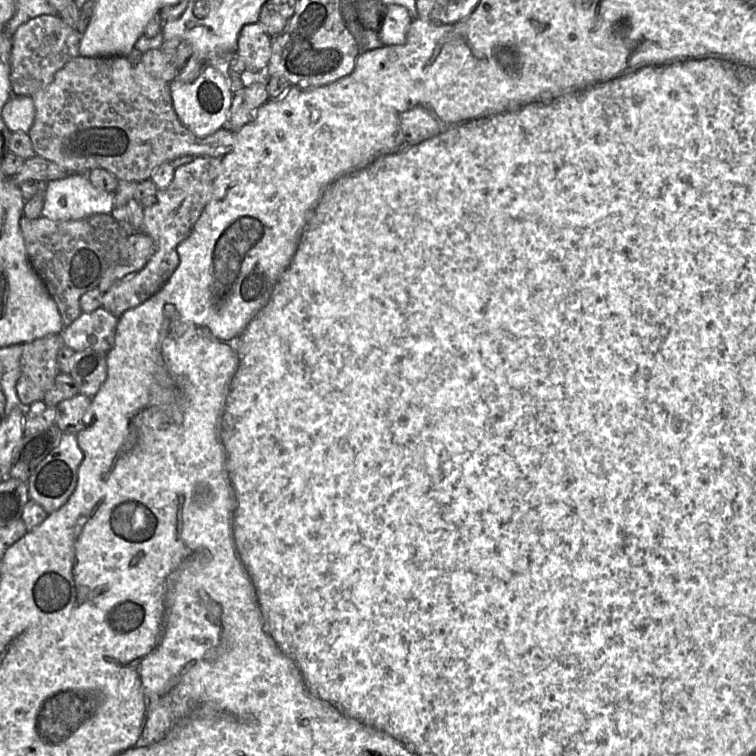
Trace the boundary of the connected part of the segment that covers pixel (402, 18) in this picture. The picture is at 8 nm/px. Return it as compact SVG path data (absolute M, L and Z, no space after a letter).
M398 4L386 5L385 19L377 31L383 45L390 46L404 43L412 20L405 7Z

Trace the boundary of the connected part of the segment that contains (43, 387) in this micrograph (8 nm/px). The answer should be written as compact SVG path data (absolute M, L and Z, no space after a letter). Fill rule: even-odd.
M60 334L48 335L22 344L21 374L16 391L22 406L43 400L60 373L57 354L65 346Z

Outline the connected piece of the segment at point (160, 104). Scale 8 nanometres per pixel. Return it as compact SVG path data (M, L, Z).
M127 56L75 57L56 72L49 86L33 94L31 97L35 105L35 119L28 135L31 139L34 152L36 155L61 166L68 172L84 173L94 168L102 168L110 171L118 180L140 182L149 179L154 169L164 162L171 162L185 155L223 157L233 150L236 143L235 132L226 128L220 128L206 137L197 137L194 135L180 122L173 108L168 83L149 74L141 61L133 62Z

